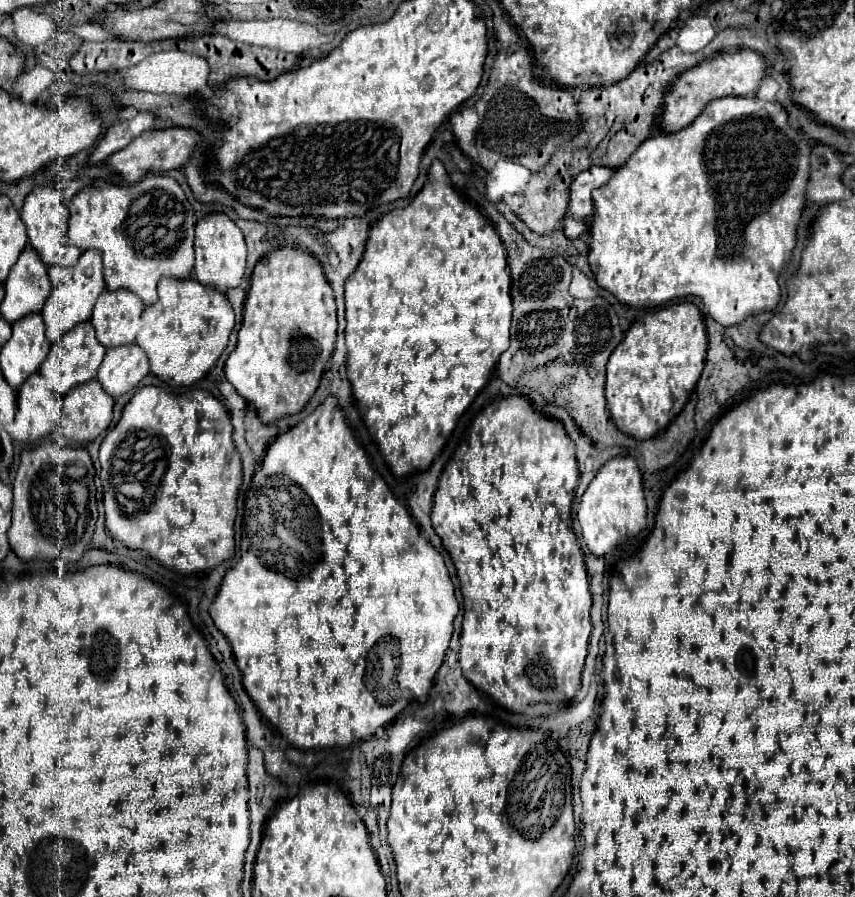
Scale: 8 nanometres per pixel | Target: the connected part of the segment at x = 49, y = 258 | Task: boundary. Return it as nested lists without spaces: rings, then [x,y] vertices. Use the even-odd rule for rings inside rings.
[[[39,186],[35,188],[23,204],[21,210],[21,220],[27,228],[27,236],[29,236],[29,244],[35,248],[35,252],[41,256],[41,260],[45,262],[45,266],[71,266],[79,260],[81,250],[75,246],[69,246],[65,242],[67,236],[67,222],[69,222],[69,210],[63,204],[61,194],[55,188],[49,186]]]

